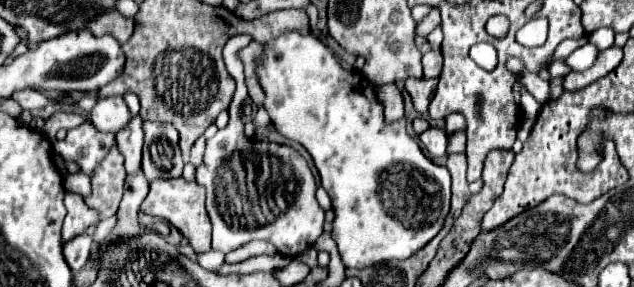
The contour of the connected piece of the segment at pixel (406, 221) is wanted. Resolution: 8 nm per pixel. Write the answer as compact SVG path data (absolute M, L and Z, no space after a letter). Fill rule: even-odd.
M288 33L280 39L274 39L272 43L266 45L266 53L264 53L264 61L262 61L262 67L258 69L258 77L260 77L260 83L264 87L264 93L266 93L266 99L264 99L264 109L270 113L270 119L272 123L276 125L276 131L280 131L284 137L292 139L292 141L298 141L302 143L308 153L312 155L318 171L320 171L320 179L322 179L322 187L328 191L330 199L332 199L332 207L334 207L334 229L332 229L332 239L336 241L338 245L338 251L342 255L342 261L346 267L356 267L356 269L364 269L364 267L370 267L372 263L380 263L380 261L388 261L388 259L408 259L412 257L418 249L422 249L430 239L434 239L438 235L438 231L442 229L444 225L444 219L448 217L450 213L450 199L452 199L452 177L448 173L446 167L440 167L436 165L432 159L428 159L424 155L424 151L420 149L420 145L406 133L406 123L404 119L392 123L392 125L386 125L384 123L384 115L382 115L382 105L378 103L376 99L376 89L372 87L372 83L368 83L360 73L354 73L354 71L346 71L342 69L342 65L336 61L336 57L330 53L330 49L318 41L316 37L312 35L298 35L298 33ZM384 181L386 181L386 197L390 199L390 203L398 203L400 205L394 205L396 211L400 211L402 215L400 217L394 217L392 211L388 211L388 207L384 205L384 197L382 197L382 189L384 189Z

